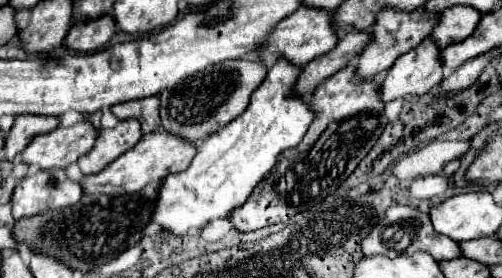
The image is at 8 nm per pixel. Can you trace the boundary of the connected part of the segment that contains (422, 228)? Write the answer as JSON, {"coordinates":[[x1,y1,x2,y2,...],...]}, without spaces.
{"coordinates":[[392,205,390,209,386,209,386,215,382,217,382,221,378,225,374,225,370,235,362,241,362,251,364,251,364,255,378,255,380,253,386,257,414,255,416,251,424,251,424,253,432,255,436,261,460,257,458,245,452,239,438,235,426,213,420,213,418,209,412,209,406,205]]}

